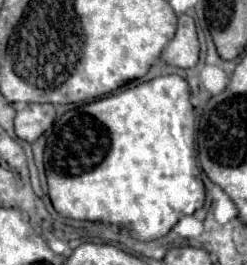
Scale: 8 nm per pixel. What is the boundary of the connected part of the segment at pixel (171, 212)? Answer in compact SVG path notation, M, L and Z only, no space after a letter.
M163 75L150 81L140 81L132 86L125 86L116 93L111 94L99 101L87 103L83 107L75 107L67 111L53 127L53 133L47 137L47 159L45 159L45 171L47 171L47 183L49 183L49 197L55 207L55 211L69 219L79 221L105 221L113 225L125 227L135 239L139 241L153 241L171 231L171 227L185 215L191 215L193 211L201 209L205 203L205 187L201 179L201 171L197 165L197 151L195 151L195 115L189 101L189 85L179 75Z

